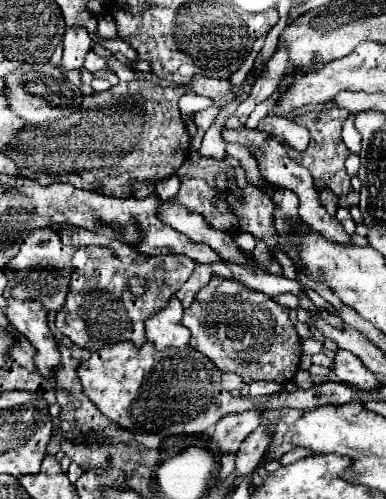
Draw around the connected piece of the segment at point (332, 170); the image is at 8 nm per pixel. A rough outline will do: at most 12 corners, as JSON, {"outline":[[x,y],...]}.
{"outline":[[324,106],[294,116],[310,132],[304,152],[274,138],[306,166],[314,186],[352,190],[342,124],[350,112]]}

